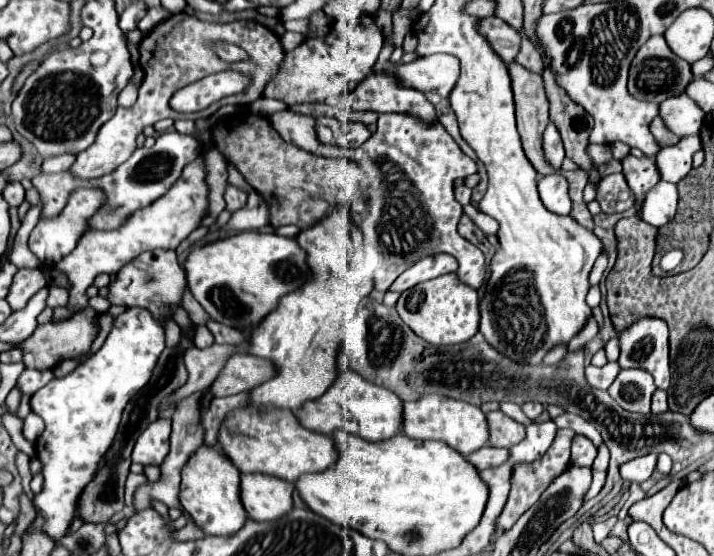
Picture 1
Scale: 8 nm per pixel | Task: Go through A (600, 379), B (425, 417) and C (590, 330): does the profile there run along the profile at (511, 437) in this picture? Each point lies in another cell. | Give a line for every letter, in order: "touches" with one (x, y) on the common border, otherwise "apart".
A: apart
B: touches (487, 429)
C: apart

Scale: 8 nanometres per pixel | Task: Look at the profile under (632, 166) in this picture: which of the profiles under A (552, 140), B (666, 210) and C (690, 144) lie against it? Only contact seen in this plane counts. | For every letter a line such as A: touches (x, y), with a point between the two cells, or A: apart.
A: apart
B: touches (645, 192)
C: touches (657, 168)

